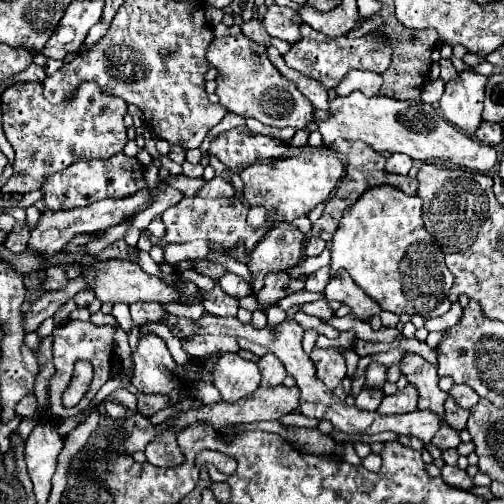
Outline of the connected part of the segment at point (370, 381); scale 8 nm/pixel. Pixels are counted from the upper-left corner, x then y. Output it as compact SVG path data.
M371 362L367 368L367 378L365 378L365 388L373 390L373 388L383 388L383 384L387 382L387 366L379 364L379 362Z

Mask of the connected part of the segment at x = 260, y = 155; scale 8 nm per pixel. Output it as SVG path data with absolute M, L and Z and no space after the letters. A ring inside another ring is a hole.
M241 126L241 128L233 128L229 132L219 134L213 140L209 152L215 154L227 168L243 170L249 164L255 164L259 160L285 156L287 146L283 146L281 140L249 134L247 128Z

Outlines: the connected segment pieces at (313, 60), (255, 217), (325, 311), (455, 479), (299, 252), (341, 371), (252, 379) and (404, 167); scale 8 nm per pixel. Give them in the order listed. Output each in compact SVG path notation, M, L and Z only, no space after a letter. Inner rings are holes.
M301 24L301 40L293 44L283 58L289 68L301 72L303 76L319 80L329 90L335 88L343 80L343 76L353 68L373 70L381 74L391 60L391 50L387 48L385 42L377 42L377 38L373 38L371 33L352 40L331 38L331 36L323 36L321 32L315 32L309 24Z
M249 208L249 216L247 216L247 222L253 226L253 228L263 228L263 224L267 222L267 216L265 216L265 208Z
M325 298L317 301L300 305L300 310L311 316L318 317L321 320L329 320L335 316L335 311L328 305Z
M443 466L441 468L441 478L445 484L459 488L459 490L469 490L473 486L473 480L467 476L465 470L459 470L457 466Z
M273 224L271 230L251 252L249 270L253 272L253 292L263 286L269 272L279 272L293 268L303 258L305 234L301 234L293 224Z
M313 348L311 360L313 360L315 368L317 368L317 378L329 390L335 390L341 384L341 380L345 378L345 374L347 374L343 356L339 356L339 352L333 350L333 348L327 348L327 350Z
M223 354L219 368L215 368L215 386L227 402L235 402L245 394L255 392L259 388L259 380L261 372L257 364L239 354Z
M394 153L387 160L387 170L392 174L408 175L412 165L413 160L401 153Z

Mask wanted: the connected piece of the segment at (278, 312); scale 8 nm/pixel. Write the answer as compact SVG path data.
M269 306L269 308L265 310L265 314L267 314L267 324L271 327L277 327L287 318L286 312L283 312L283 310L277 308L277 306Z

